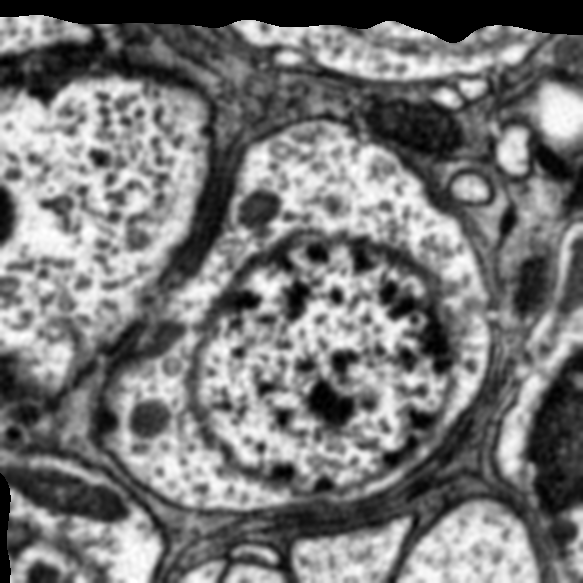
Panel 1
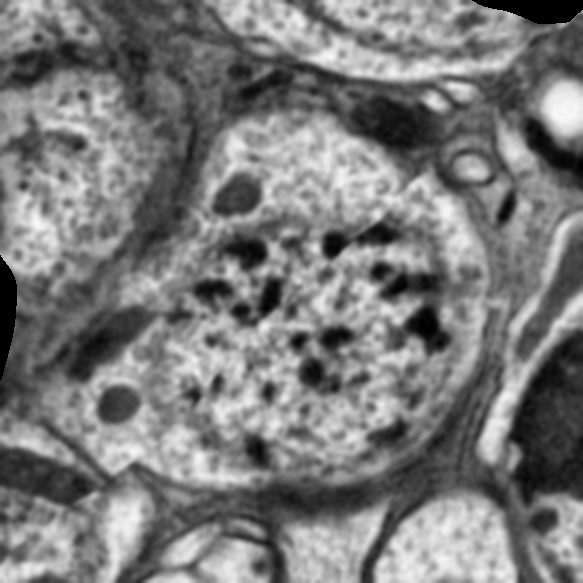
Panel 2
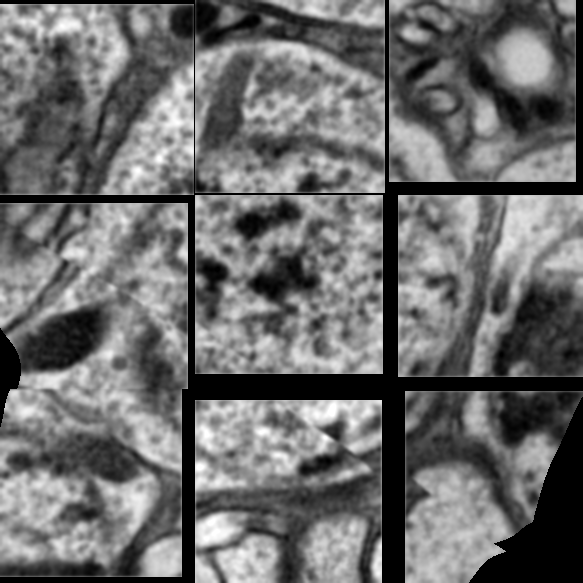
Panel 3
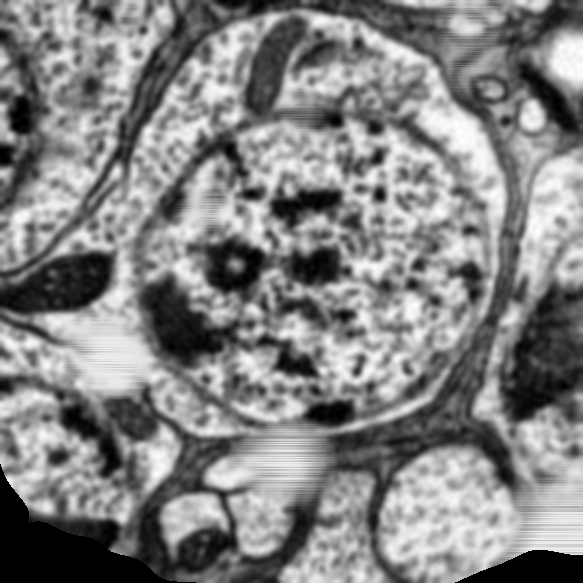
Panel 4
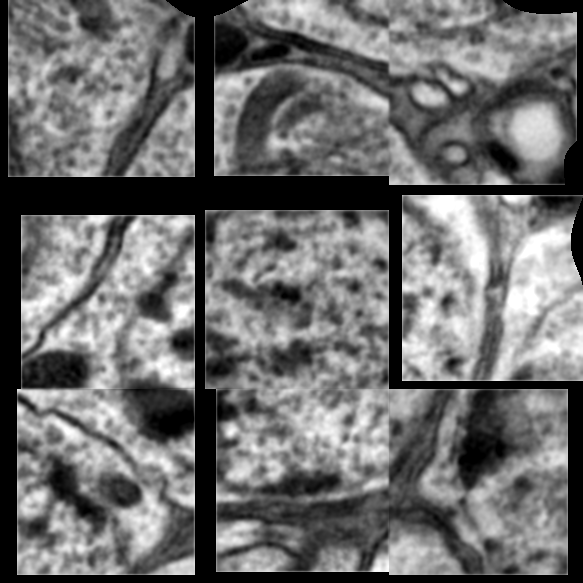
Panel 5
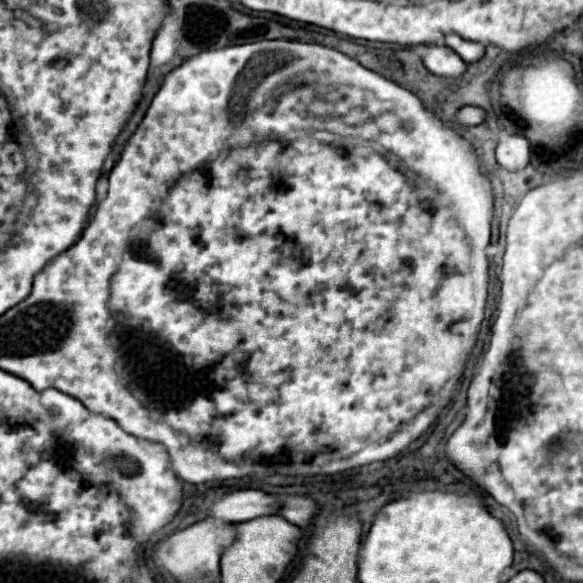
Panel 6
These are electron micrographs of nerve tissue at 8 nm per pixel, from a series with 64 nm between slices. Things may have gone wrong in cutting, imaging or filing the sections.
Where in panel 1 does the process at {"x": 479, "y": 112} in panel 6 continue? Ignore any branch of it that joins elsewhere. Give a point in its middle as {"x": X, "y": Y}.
{"x": 470, "y": 189}

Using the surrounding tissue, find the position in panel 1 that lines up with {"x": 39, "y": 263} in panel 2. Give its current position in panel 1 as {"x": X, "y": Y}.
{"x": 65, "y": 280}

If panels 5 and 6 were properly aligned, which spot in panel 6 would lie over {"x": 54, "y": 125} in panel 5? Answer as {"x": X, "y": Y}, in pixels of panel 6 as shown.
{"x": 53, "y": 110}

